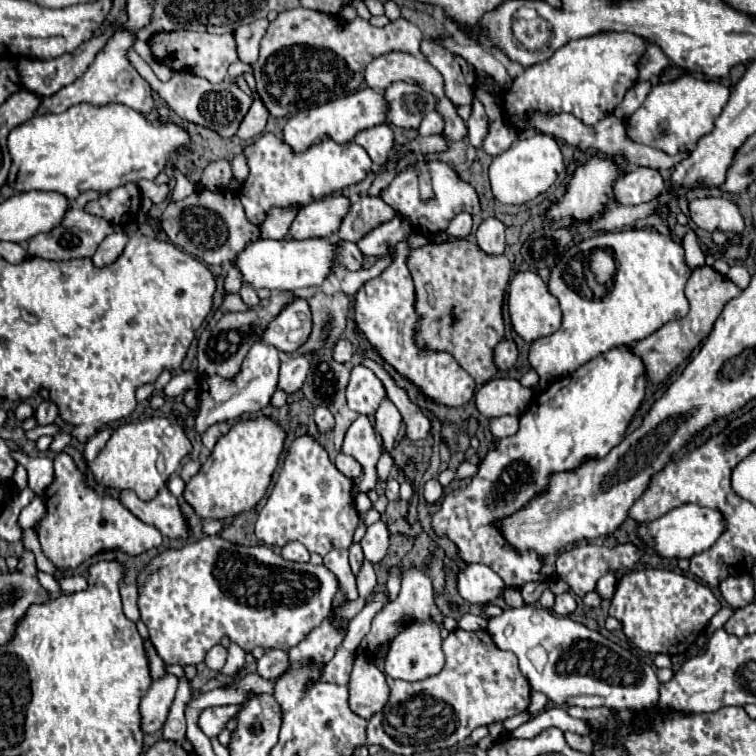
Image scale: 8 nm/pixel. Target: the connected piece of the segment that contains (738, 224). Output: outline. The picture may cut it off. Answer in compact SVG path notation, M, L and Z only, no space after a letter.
M703 197L689 203L691 221L705 231L743 233L745 219L735 201L723 197Z

